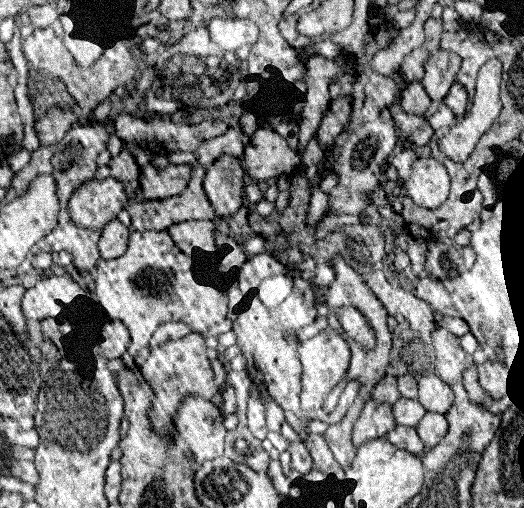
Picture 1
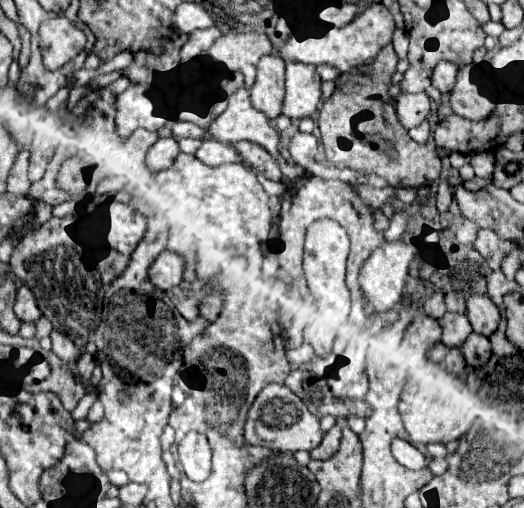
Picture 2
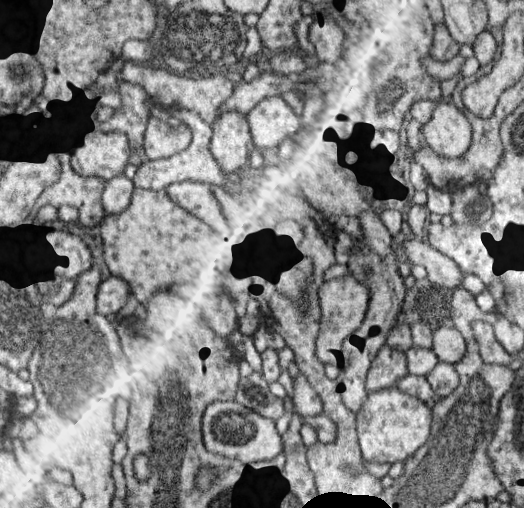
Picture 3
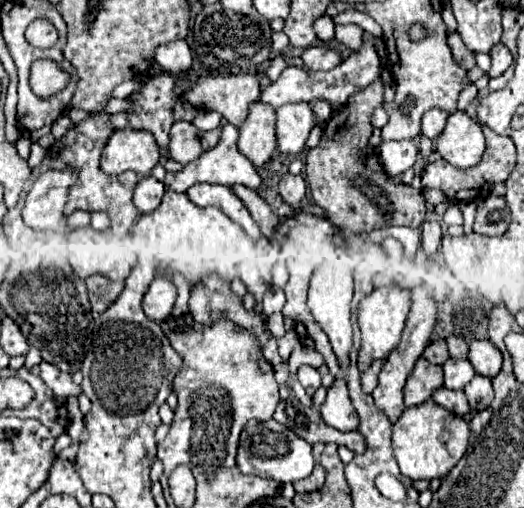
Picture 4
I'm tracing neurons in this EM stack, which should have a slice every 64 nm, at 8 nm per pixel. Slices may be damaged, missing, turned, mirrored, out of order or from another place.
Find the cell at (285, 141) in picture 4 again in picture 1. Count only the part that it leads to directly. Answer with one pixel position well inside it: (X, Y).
(267, 156)

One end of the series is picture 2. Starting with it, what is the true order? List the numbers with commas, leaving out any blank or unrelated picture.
2, 4, 3, 1

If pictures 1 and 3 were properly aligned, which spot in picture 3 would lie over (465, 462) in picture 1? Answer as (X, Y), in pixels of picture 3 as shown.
(476, 414)

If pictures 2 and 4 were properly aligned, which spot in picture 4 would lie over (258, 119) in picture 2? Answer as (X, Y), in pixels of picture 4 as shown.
(245, 160)

